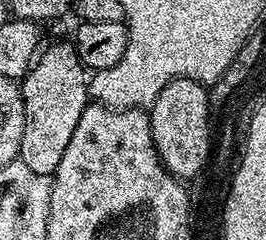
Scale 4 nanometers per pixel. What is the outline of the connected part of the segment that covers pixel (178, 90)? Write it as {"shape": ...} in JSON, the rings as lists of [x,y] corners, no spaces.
{"shape":[[[188,77],[173,79],[157,95],[157,99],[149,106],[151,119],[151,134],[153,143],[157,143],[163,149],[163,158],[170,163],[171,169],[175,169],[180,175],[186,175],[188,171],[195,173],[197,163],[208,163],[211,153],[211,95],[208,86],[201,81],[194,81]]]}

